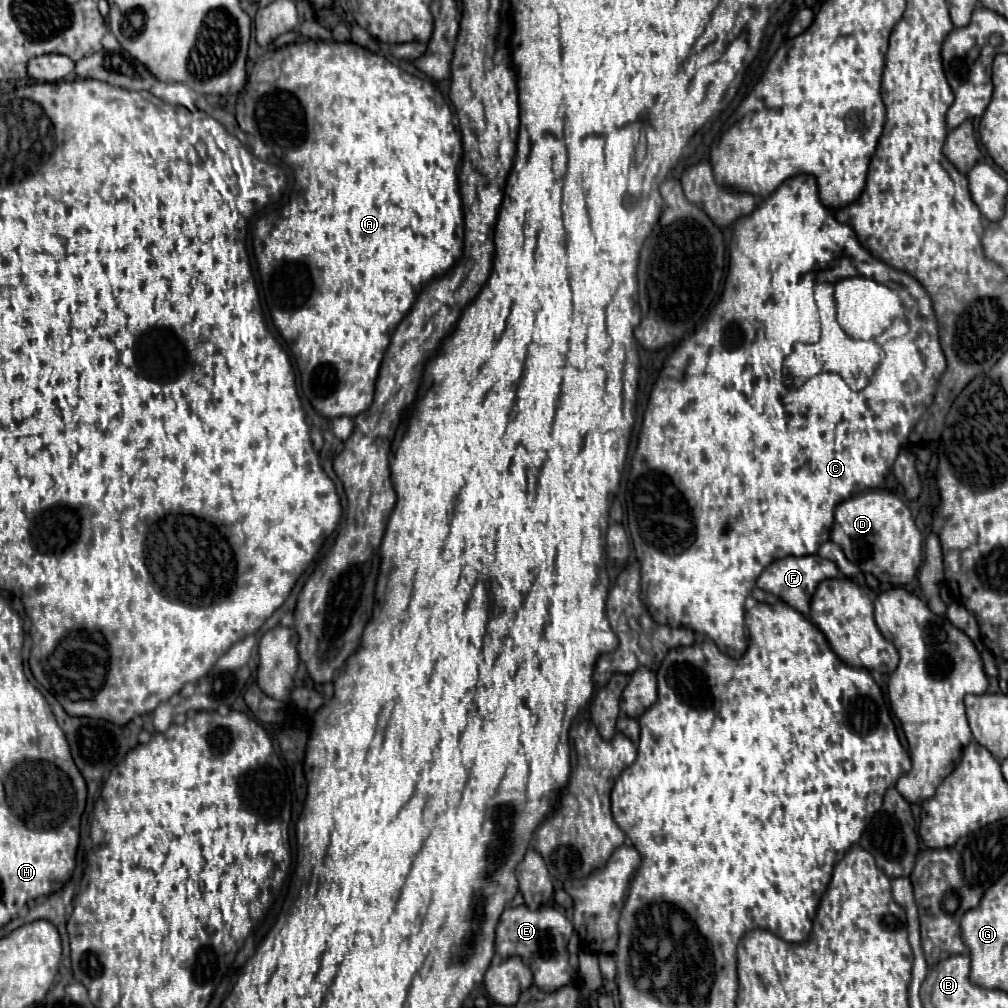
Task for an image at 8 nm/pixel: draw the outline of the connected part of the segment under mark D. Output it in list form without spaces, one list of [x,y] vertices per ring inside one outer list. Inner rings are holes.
[[[885,489],[869,490],[839,504],[831,540],[841,546],[845,558],[855,562],[863,572],[893,586],[909,584],[923,560],[923,538],[911,510],[899,495]]]

